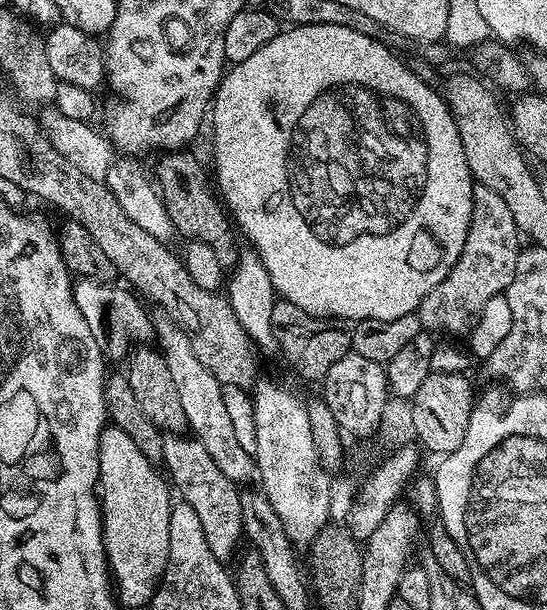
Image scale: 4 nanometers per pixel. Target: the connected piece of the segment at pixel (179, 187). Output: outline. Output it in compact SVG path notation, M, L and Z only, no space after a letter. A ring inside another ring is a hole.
M191 149L165 151L158 156L159 164L153 170L157 190L163 196L163 204L171 218L171 226L184 235L184 240L205 241L217 253L217 261L225 269L234 268L239 260L240 244L235 244L232 220L213 186L212 176L203 168L203 163ZM208 173L208 176L207 176Z

